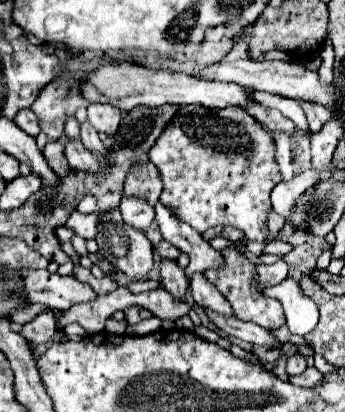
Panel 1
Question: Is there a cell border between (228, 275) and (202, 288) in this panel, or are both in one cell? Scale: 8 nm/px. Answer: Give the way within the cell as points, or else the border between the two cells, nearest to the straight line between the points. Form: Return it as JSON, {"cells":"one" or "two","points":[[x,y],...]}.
{"cells":"two","points":[[205,273],[207,280],[215,285],[215,288],[231,305],[234,315]]}

